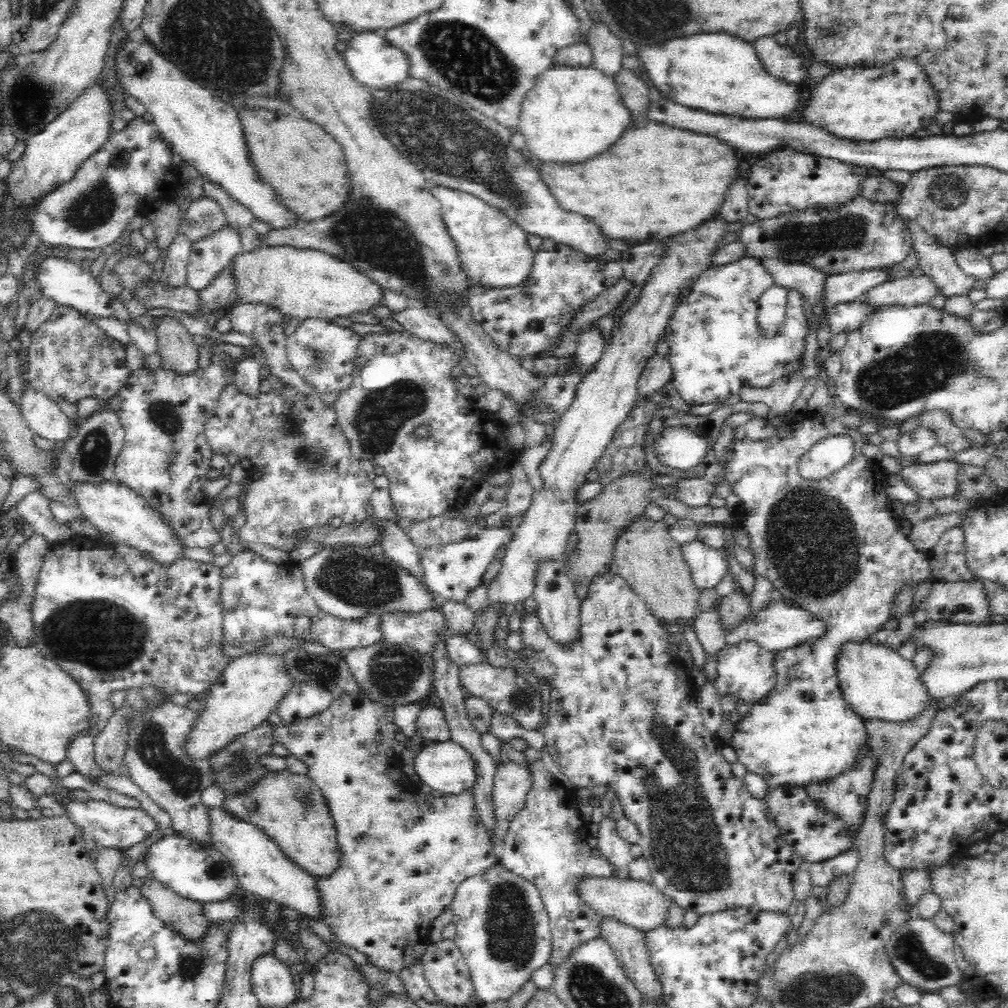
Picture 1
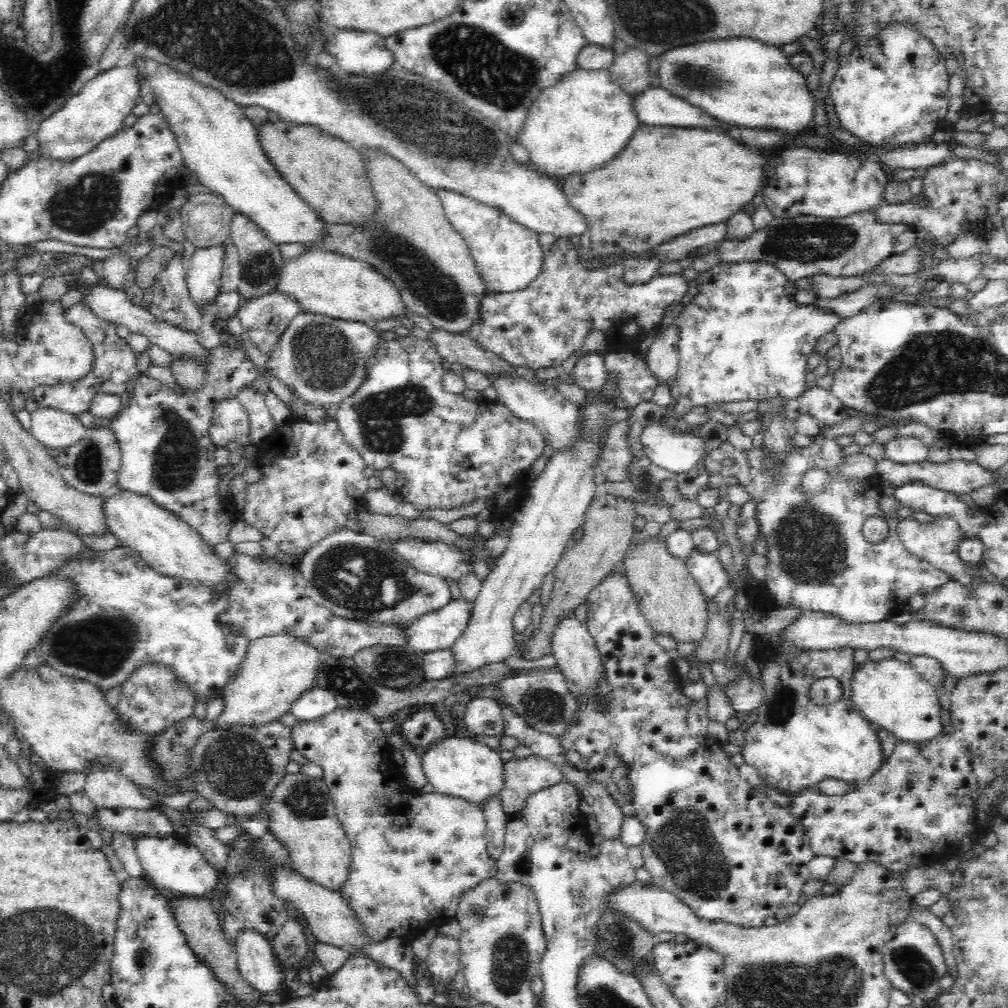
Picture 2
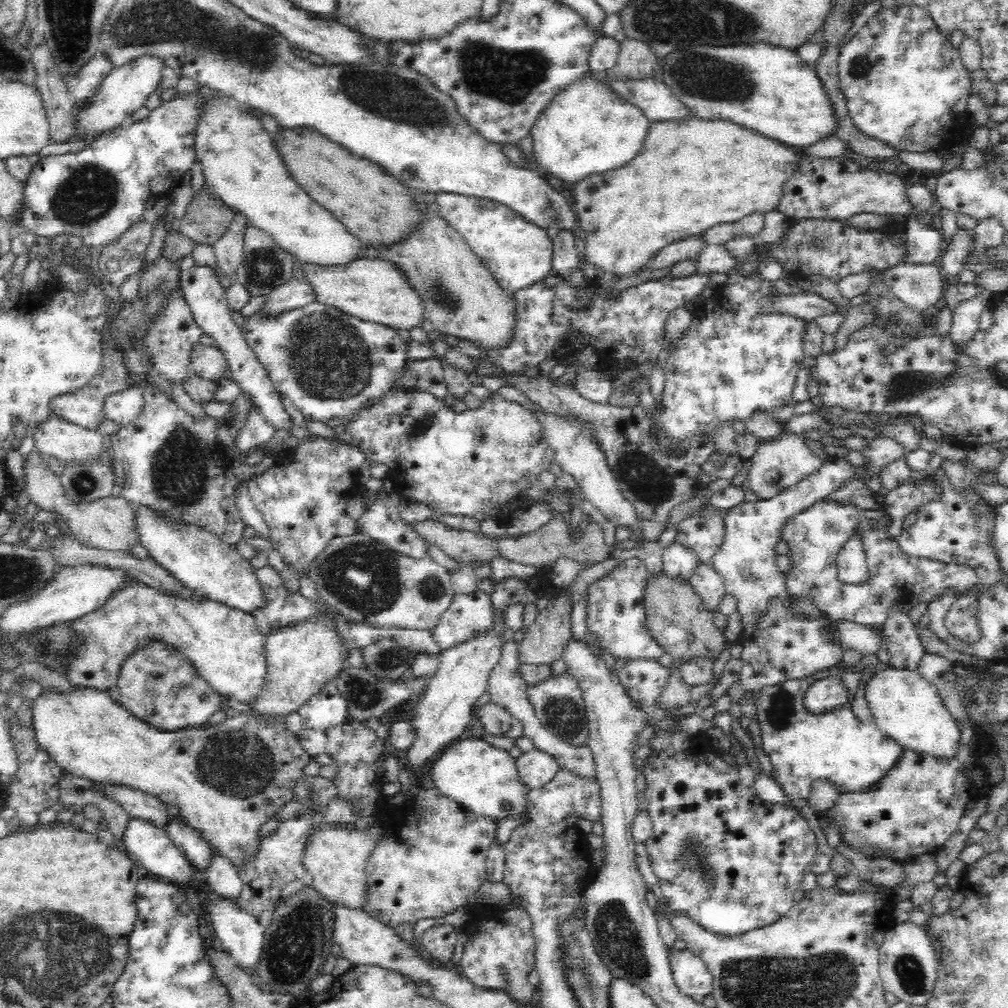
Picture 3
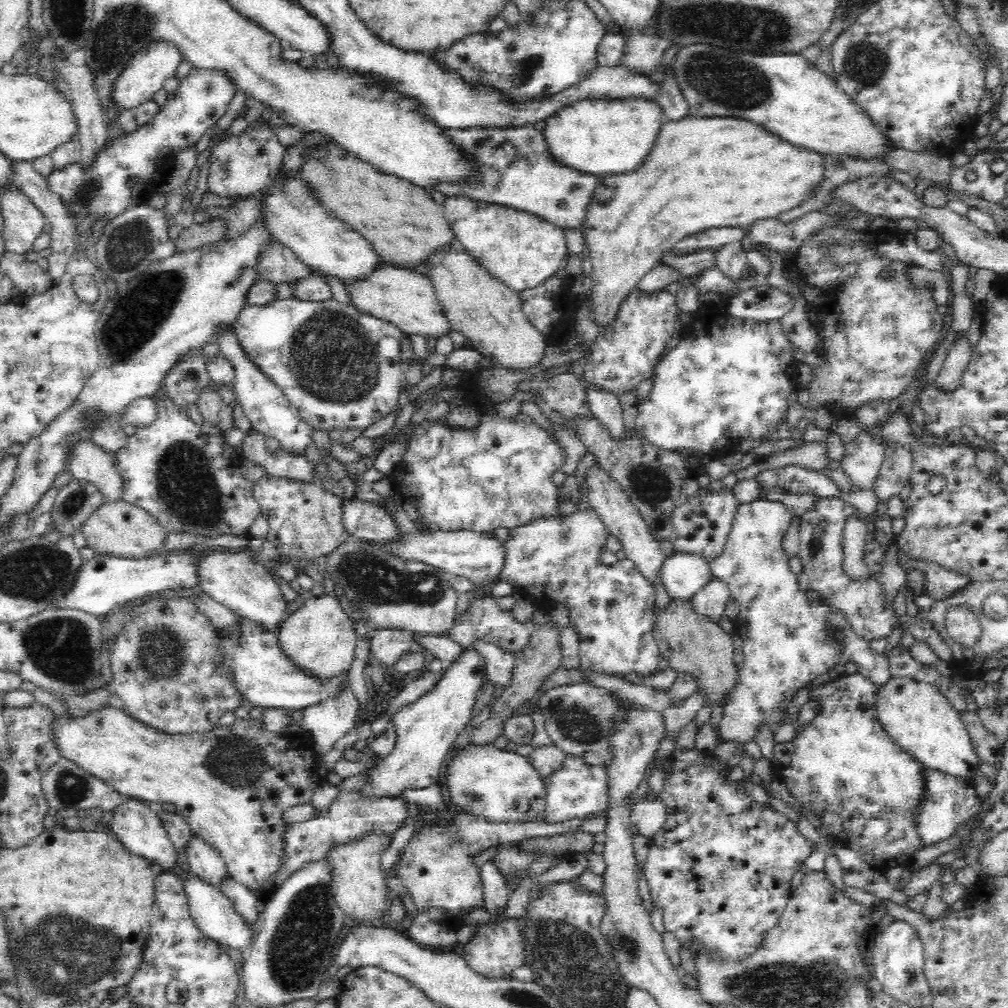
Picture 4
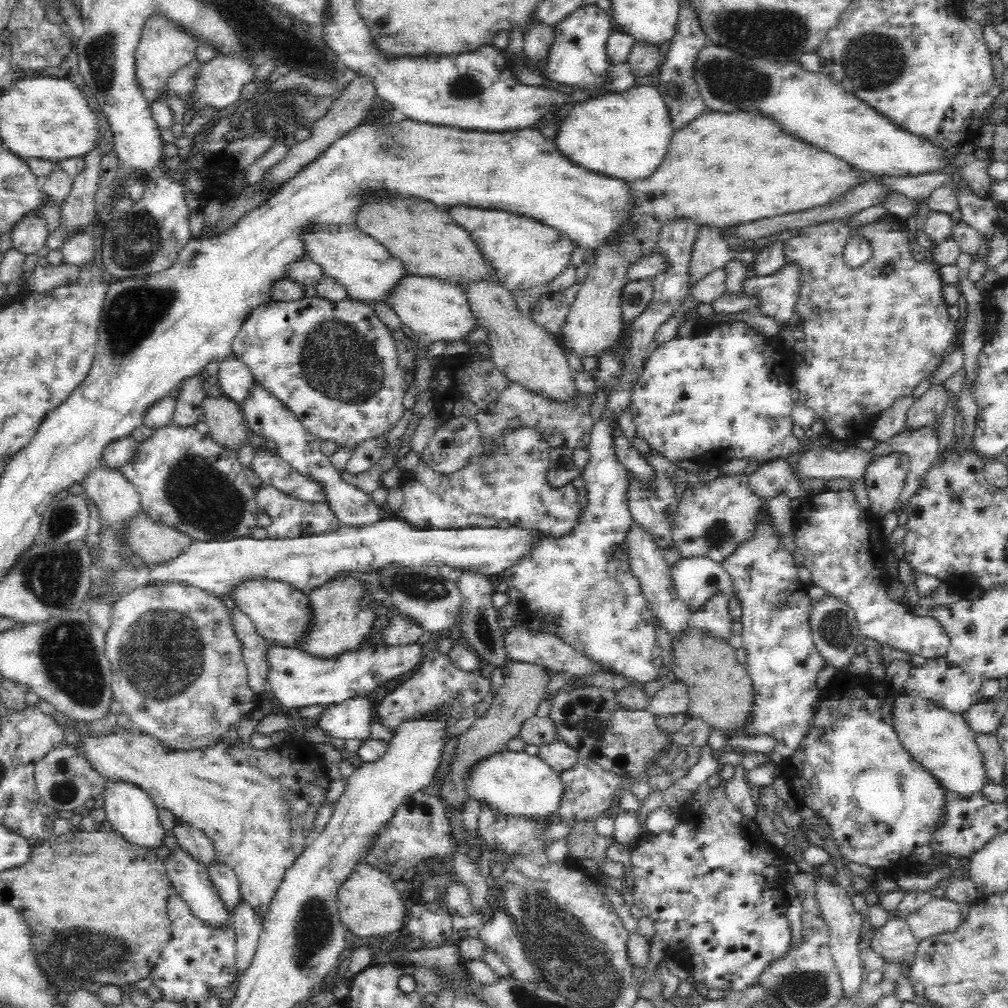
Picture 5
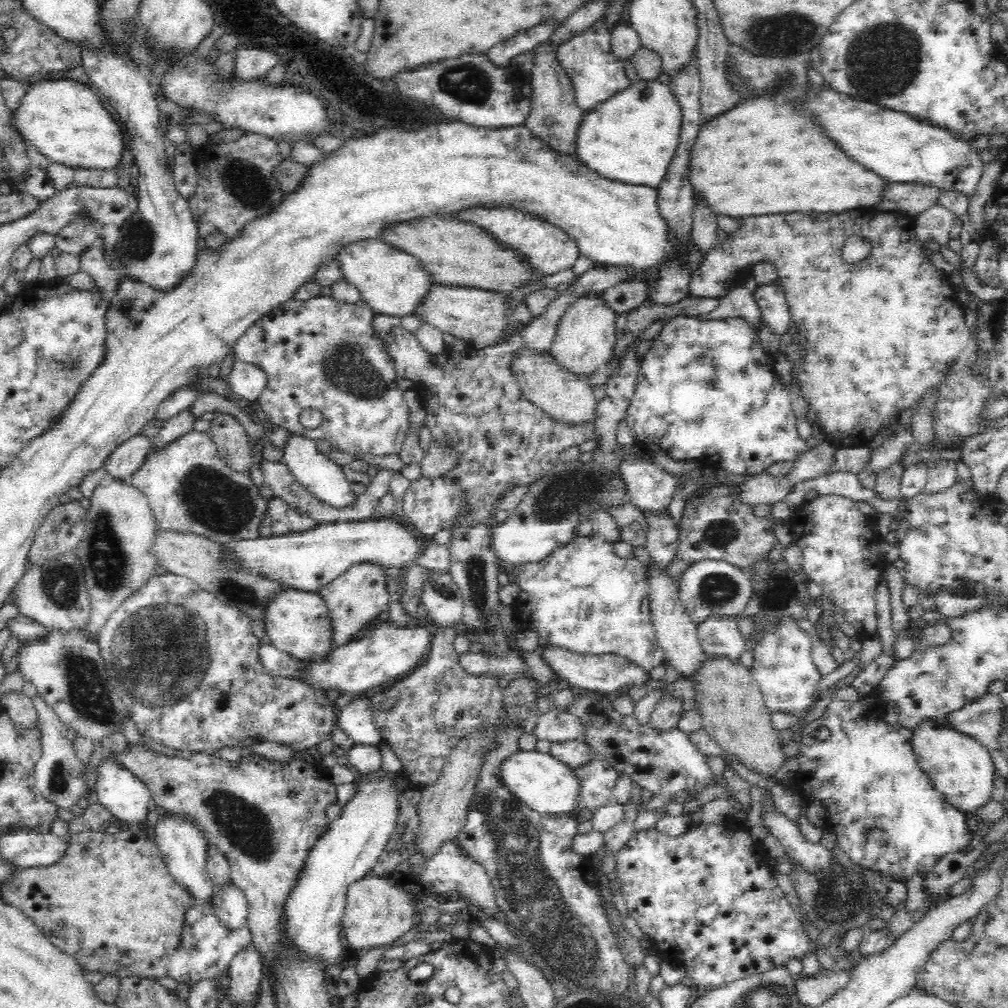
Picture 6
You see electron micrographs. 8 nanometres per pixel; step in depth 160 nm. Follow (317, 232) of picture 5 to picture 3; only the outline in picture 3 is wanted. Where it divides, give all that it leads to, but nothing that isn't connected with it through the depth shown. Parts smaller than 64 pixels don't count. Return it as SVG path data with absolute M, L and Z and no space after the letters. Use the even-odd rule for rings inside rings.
M208 89L202 90L209 100L207 108L197 127L195 139L195 157L200 162L205 177L206 188L211 196L217 197L224 204L234 209L235 215L224 231L224 234L214 242L216 268L230 282L241 277L241 263L244 247L244 232L249 225L267 232L276 245L290 254L302 265L344 266L363 258L365 247L360 240L348 232L343 222L324 206L317 203L291 177L281 153L276 149L274 136L264 130L260 120L241 109L231 107L219 99L208 97Z

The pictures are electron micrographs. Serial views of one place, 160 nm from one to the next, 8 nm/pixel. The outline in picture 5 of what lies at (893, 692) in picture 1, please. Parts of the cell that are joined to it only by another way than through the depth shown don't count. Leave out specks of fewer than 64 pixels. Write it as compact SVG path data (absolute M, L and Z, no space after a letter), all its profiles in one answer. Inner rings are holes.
M900 692L893 700L893 713L900 743L945 791L964 799L982 793L987 782L982 751L976 744L976 734L968 728L961 715L936 708L932 701L910 698Z

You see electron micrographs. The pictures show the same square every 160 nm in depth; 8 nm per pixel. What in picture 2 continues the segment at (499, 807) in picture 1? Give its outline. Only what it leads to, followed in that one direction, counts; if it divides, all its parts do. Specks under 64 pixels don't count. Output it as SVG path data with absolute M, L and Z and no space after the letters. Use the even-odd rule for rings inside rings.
M536 755L514 757L504 764L506 786L500 801L505 813L517 814L528 797L563 779L562 771L548 759Z

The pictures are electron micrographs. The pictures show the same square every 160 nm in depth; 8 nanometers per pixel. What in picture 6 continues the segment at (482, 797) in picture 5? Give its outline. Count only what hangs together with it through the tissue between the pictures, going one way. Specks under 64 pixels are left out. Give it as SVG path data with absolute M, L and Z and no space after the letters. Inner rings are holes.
M536 749L520 751L504 760L502 777L508 789L522 799L530 809L539 813L573 814L580 805L582 779L575 771L549 752L540 753Z

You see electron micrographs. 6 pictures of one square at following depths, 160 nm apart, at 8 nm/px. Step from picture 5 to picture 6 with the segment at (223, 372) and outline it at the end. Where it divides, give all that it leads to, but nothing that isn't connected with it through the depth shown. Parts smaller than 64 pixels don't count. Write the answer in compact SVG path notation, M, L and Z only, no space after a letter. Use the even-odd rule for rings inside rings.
M235 361L227 376L233 390L243 401L258 401L266 388L266 372L260 367L242 361Z

